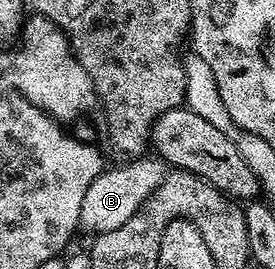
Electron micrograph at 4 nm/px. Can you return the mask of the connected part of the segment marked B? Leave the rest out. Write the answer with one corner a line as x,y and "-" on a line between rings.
131,158
120,168
108,167
96,178
93,186
85,190
85,198
81,201
81,214
79,215
80,229
90,234
117,230
117,226
125,226
129,218
137,214
137,210
151,196
153,190
162,182
165,175
165,165
158,158

